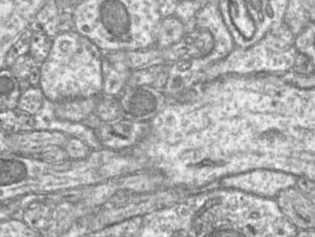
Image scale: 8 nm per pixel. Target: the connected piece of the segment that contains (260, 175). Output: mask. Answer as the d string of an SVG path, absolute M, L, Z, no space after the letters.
M255 169L230 175L218 181L218 187L238 189L264 198L276 198L284 189L295 187L298 177L294 174L269 169Z

